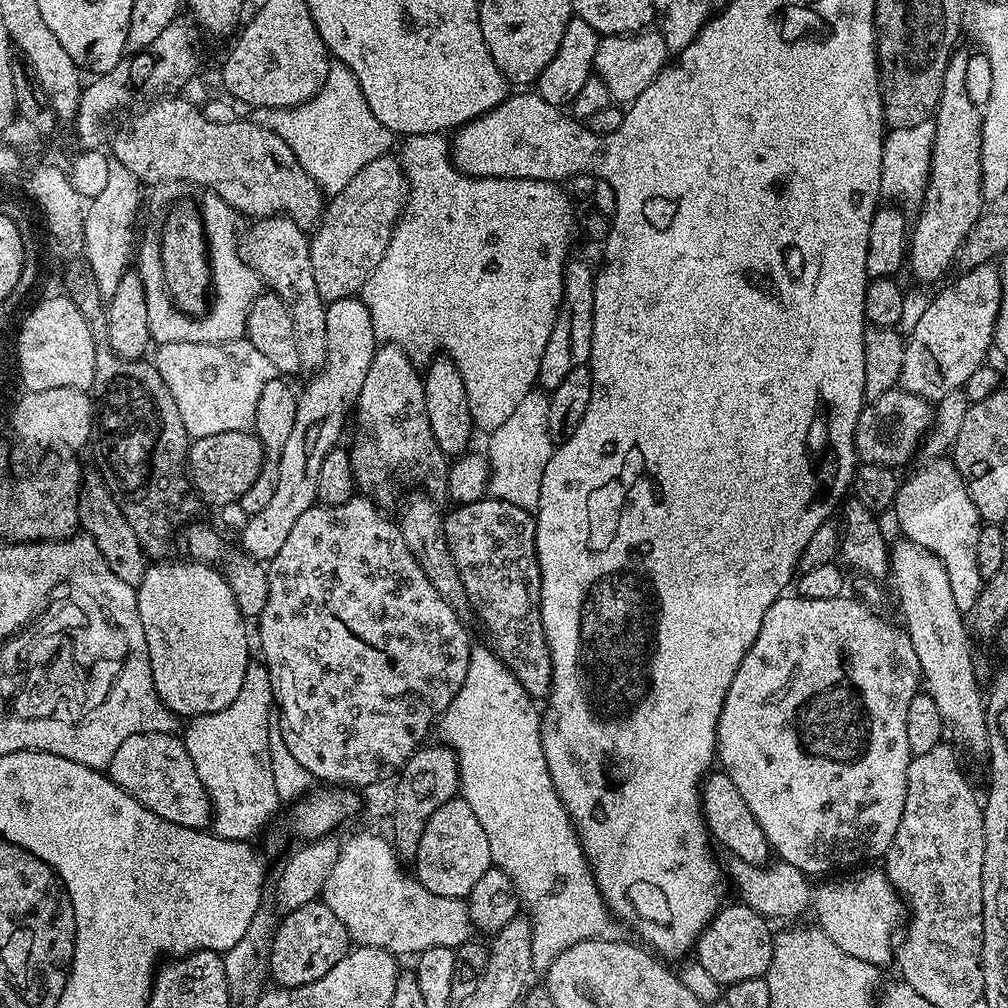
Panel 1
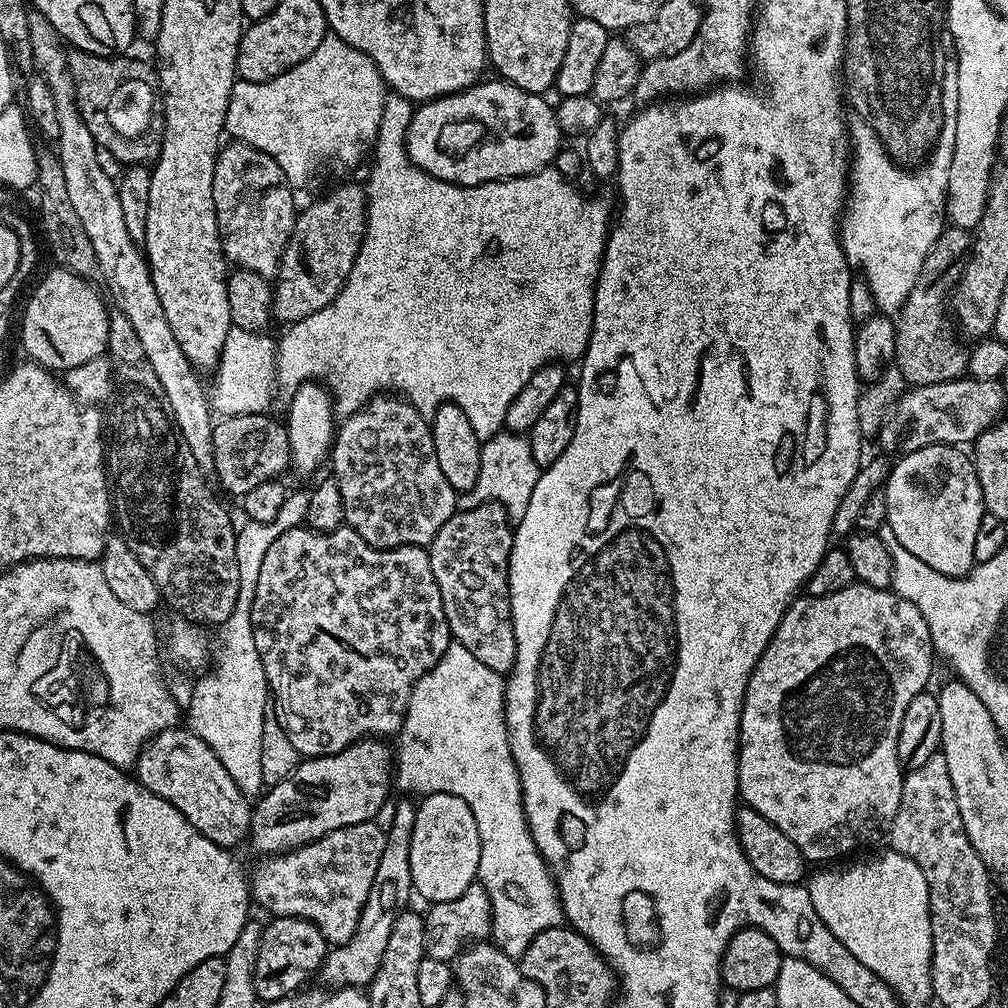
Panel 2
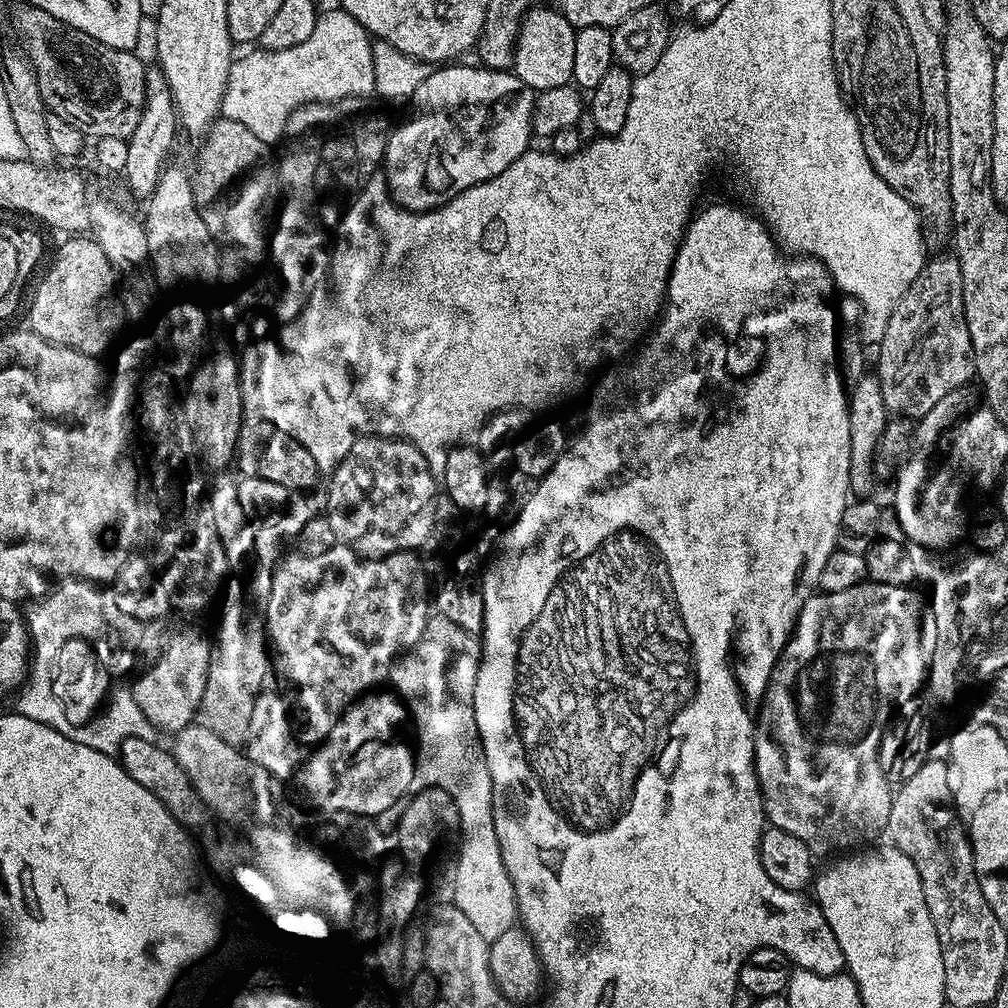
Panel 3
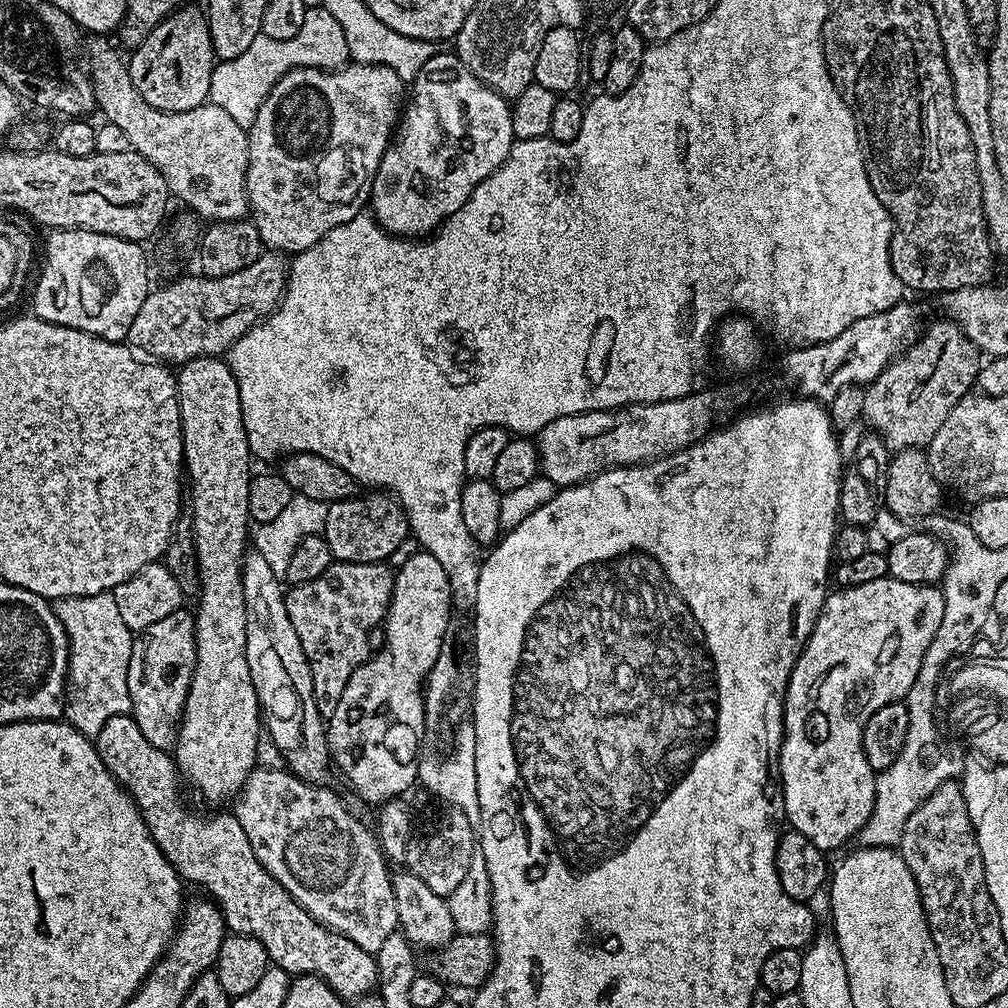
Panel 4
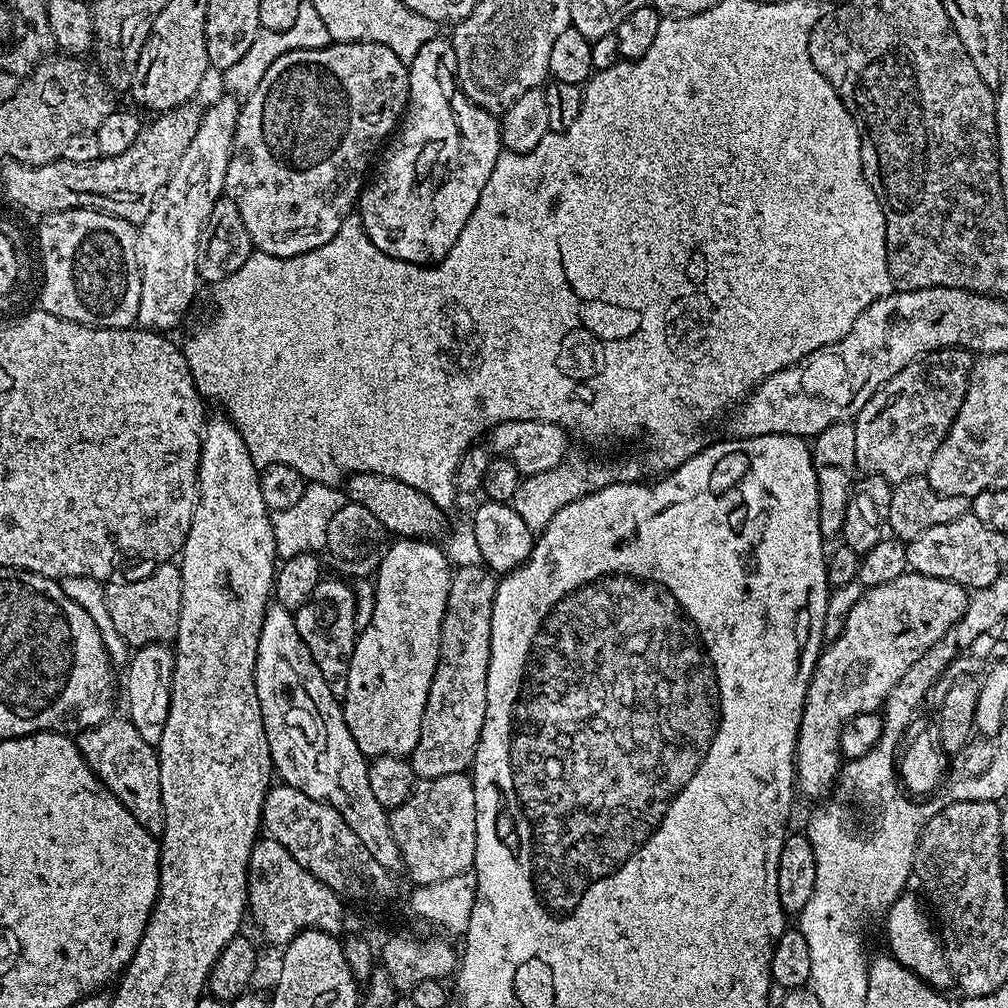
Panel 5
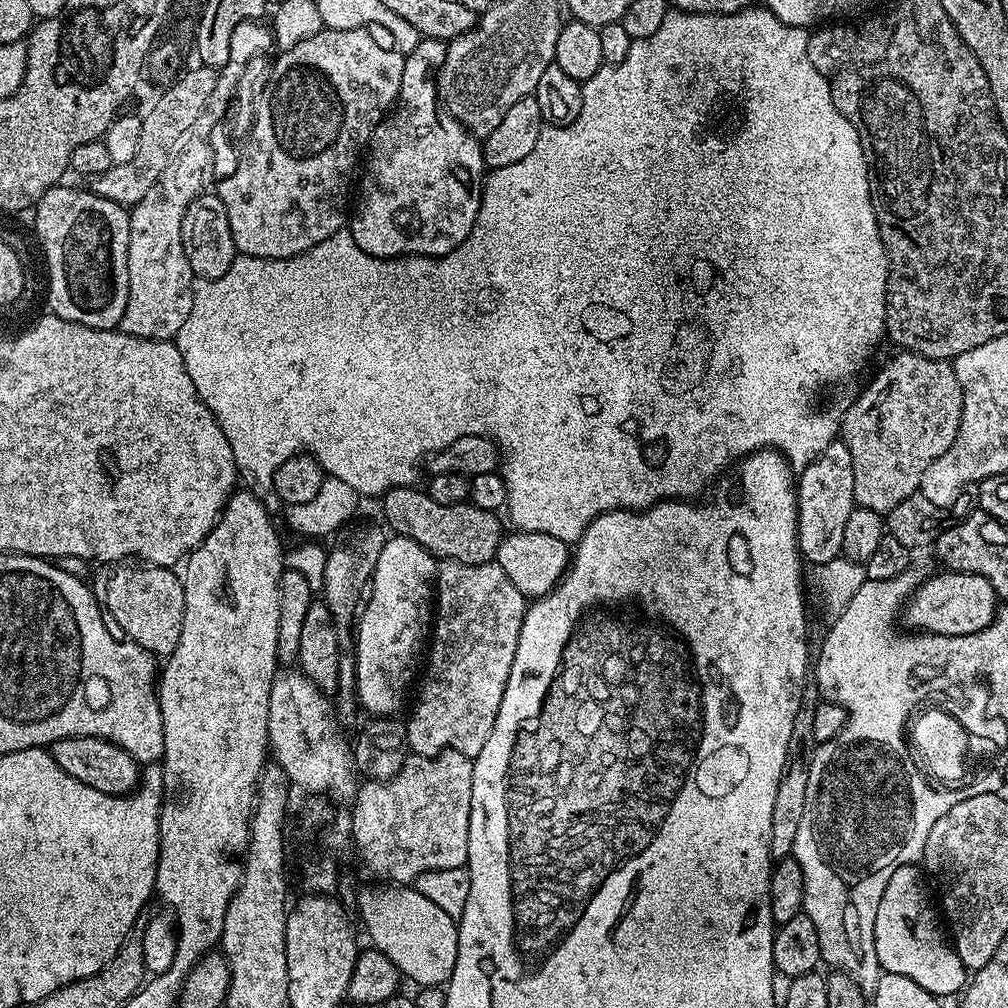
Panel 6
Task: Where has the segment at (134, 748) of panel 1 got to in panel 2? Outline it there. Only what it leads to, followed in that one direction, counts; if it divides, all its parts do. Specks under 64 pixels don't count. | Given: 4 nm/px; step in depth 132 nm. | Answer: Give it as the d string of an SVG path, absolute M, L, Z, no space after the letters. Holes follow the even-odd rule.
M184 726L166 729L145 744L136 759L134 776L143 788L175 806L210 842L221 846L228 846L232 828L238 827L240 819L250 812L249 805L244 805L244 793L226 774L226 766L218 762L218 754Z

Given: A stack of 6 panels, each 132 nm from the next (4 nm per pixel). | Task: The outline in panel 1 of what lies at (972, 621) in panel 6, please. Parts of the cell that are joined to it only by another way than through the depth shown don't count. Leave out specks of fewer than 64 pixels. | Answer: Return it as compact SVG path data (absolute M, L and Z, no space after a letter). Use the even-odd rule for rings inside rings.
M785 594L776 599L770 610L766 610L766 618L762 618L762 630L758 630L754 646L750 646L746 658L742 658L742 666L738 666L734 682L730 682L730 690L726 690L722 714L716 727L716 760L719 767L730 778L730 782L738 786L738 794L742 794L754 818L758 818L758 826L762 826L762 834L766 834L773 853L783 863L794 866L812 878L831 868L848 868L863 860L887 857L894 834L898 834L898 822L902 822L906 774L913 757L910 741L906 738L906 710L910 707L910 698L914 698L922 688L918 657L903 627L895 628L864 601L859 598L851 600L850 596L802 598Z

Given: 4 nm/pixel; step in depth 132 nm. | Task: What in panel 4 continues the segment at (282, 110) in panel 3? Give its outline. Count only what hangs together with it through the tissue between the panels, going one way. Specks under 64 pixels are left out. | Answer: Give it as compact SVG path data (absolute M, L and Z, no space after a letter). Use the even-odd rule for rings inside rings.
M309 6L306 19L302 21L302 30L298 30L294 38L279 40L261 34L250 42L245 52L238 54L238 58L219 61L210 78L208 100L226 110L226 114L230 114L238 126L247 130L251 128L266 94L270 94L274 82L278 82L282 74L292 68L342 68L349 60L342 22L338 22L338 18L334 18L334 14L323 6Z

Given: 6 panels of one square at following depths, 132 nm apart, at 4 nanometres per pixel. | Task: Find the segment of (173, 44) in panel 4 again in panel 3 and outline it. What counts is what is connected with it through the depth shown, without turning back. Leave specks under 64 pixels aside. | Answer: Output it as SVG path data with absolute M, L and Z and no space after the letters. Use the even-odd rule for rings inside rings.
M149 67L144 76L144 108L139 116L139 124L129 133L126 166L122 173L131 192L141 200L147 200L152 196L165 167L164 160L172 148L177 130L178 117L165 76L159 67Z

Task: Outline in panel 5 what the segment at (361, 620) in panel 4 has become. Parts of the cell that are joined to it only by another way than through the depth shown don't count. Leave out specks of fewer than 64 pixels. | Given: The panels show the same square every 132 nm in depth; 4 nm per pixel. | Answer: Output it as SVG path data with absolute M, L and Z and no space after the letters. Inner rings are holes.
M321 579L320 584L314 586L306 606L298 609L294 615L298 634L302 634L302 642L306 642L306 650L310 650L318 670L322 670L322 678L326 678L326 686L330 686L330 694L343 698L346 694L350 658L356 645L358 631L354 624L355 590L347 579L339 579Z

